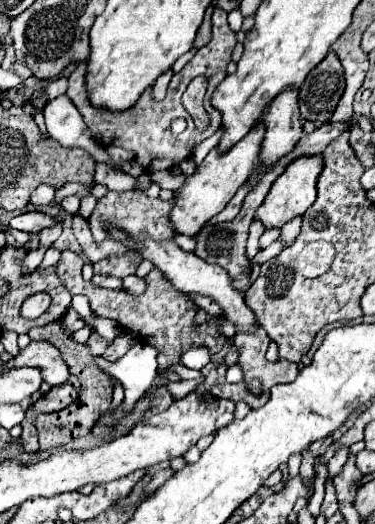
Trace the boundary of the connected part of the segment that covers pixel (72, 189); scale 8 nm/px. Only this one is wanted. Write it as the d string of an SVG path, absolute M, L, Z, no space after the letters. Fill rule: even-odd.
M70 183L70 185L62 187L62 189L56 193L56 203L58 203L62 197L66 197L66 195L76 195L76 197L82 199L82 197L88 195L88 187L80 185L80 183Z

